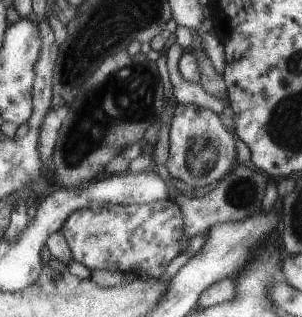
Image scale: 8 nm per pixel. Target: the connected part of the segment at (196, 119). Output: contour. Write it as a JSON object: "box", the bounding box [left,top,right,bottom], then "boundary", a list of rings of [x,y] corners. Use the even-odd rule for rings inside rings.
{"box":[166,105,237,190],"boundary":[[[199,105],[176,106],[169,130],[170,155],[166,168],[169,177],[177,177],[191,190],[203,189],[221,182],[237,165],[237,143],[223,125],[219,114]]]}

